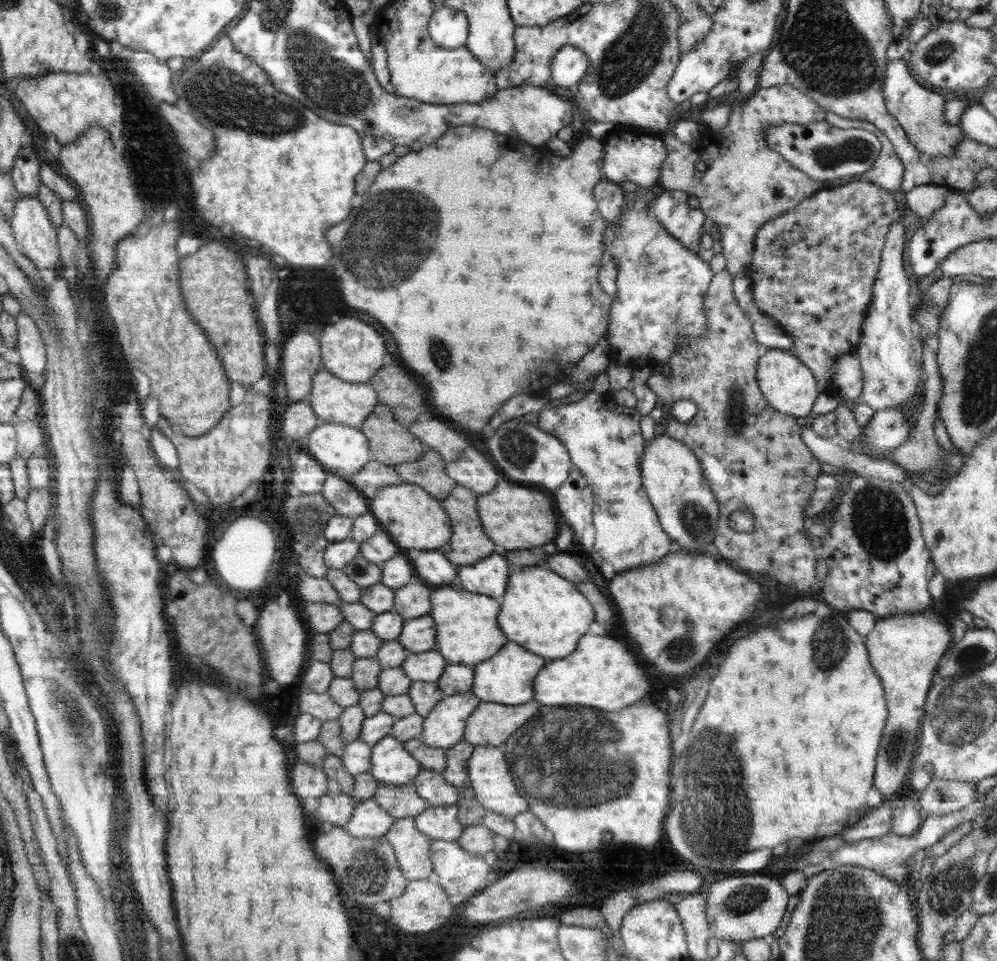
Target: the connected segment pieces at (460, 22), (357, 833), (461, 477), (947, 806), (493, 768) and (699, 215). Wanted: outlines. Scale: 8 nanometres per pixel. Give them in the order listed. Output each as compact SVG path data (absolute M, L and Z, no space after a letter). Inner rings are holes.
M448 6L437 9L429 20L429 35L438 46L445 49L465 46L469 35L466 15Z
M373 798L356 800L350 820L343 826L356 838L377 838L385 836L396 820Z
M465 448L456 462L446 463L445 471L456 485L469 488L478 495L490 492L502 478L496 466L474 448Z
M934 779L914 799L928 815L944 816L972 804L976 800L977 782Z
M475 745L474 752L472 752L467 762L467 771L476 800L487 811L513 818L517 814L529 810L528 801L517 790L512 773L508 770L508 764L506 764L501 747Z
M663 189L649 210L654 212L658 222L687 250L698 253L701 248L705 214L701 208L688 206L690 195L680 190Z

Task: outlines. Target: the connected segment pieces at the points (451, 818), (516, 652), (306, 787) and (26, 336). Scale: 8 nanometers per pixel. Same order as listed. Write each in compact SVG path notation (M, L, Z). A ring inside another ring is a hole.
M454 805L428 807L413 819L416 828L433 840L456 841L464 825L457 819L458 807Z
M512 641L506 644L492 658L484 660L473 667L473 685L471 693L480 701L502 703L508 706L518 706L533 698L533 680L540 669L545 667L548 660L528 652L526 648Z
M297 761L289 773L292 789L299 798L320 798L326 794L327 776L320 765Z
M16 316L17 346L22 368L34 374L44 374L47 352L43 336L32 317Z

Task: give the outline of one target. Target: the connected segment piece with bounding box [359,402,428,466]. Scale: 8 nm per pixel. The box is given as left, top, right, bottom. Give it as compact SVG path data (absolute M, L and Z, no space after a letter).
M380 402L359 429L366 435L374 458L382 464L417 461L428 450L424 442L395 419L391 408Z

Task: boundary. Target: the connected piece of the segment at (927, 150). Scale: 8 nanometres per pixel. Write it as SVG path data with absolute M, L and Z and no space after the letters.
M904 58L888 61L883 95L888 113L900 123L912 145L920 152L928 156L951 156L956 145L966 139L960 126L946 122L944 118L946 100L943 95L923 87L923 83L911 72Z

